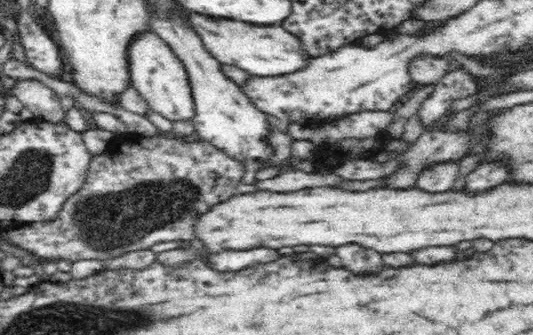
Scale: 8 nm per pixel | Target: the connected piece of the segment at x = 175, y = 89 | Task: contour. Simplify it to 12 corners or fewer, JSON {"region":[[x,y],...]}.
{"region":[[150,28],[126,48],[128,75],[149,110],[194,118],[185,67]]}

